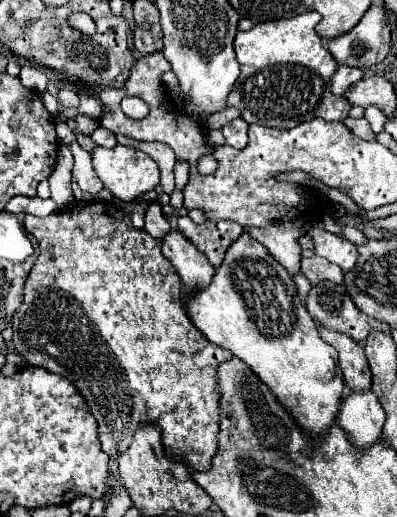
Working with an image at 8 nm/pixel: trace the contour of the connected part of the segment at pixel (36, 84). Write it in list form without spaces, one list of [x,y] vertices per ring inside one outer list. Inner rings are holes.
[[[33,65],[21,67],[19,79],[27,89],[31,89],[35,93],[45,93],[45,89],[47,89],[47,75],[39,67],[33,67]]]

